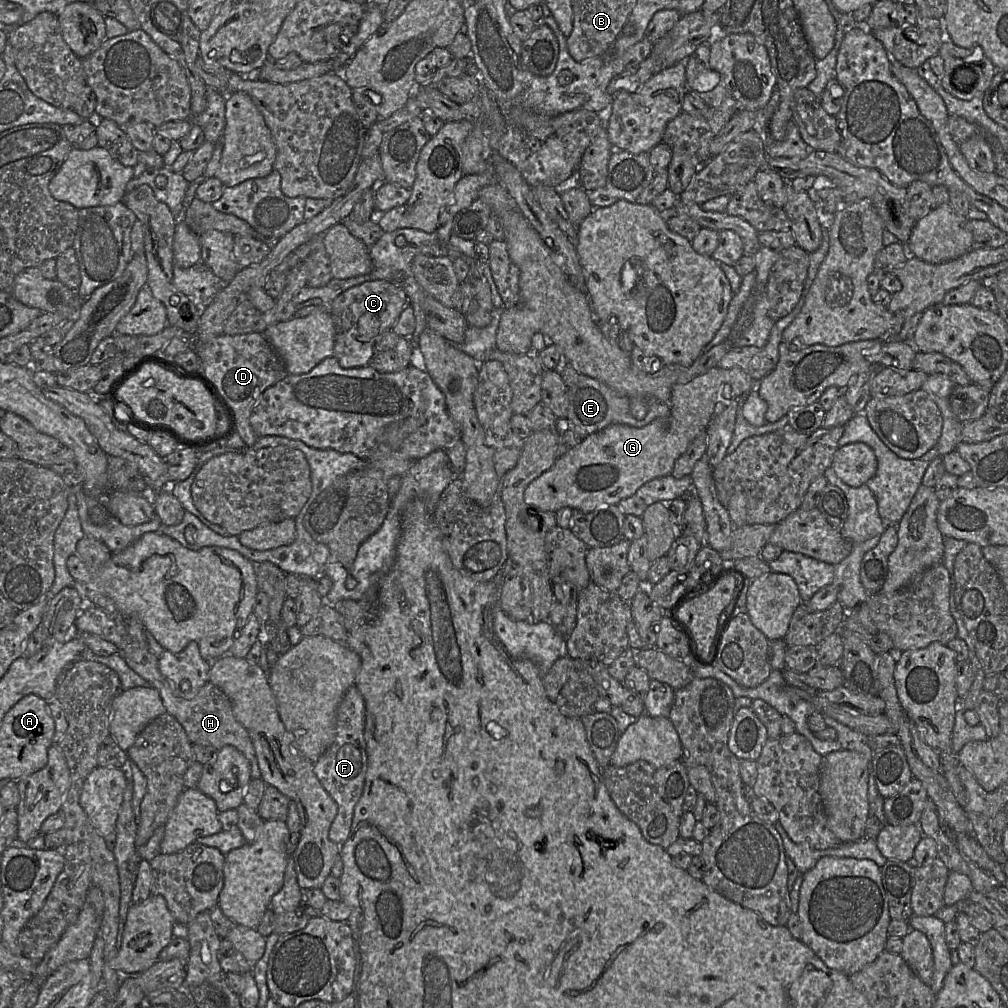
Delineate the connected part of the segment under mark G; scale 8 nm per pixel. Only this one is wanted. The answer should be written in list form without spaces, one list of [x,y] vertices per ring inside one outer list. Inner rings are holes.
[[[718,366],[686,384],[676,385],[668,402],[668,417],[657,418],[643,427],[612,424],[586,436],[526,487],[524,502],[554,513],[563,507],[591,512],[601,506],[618,504],[646,482],[671,475],[676,460],[702,431],[706,431],[717,403],[742,399],[756,386],[744,371]]]

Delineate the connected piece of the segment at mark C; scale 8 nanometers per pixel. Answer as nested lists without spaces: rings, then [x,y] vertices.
[[[386,280],[366,281],[353,286],[330,303],[330,315],[335,328],[334,355],[343,368],[369,365],[374,343],[379,335],[392,329],[403,309],[408,305],[404,290]]]

